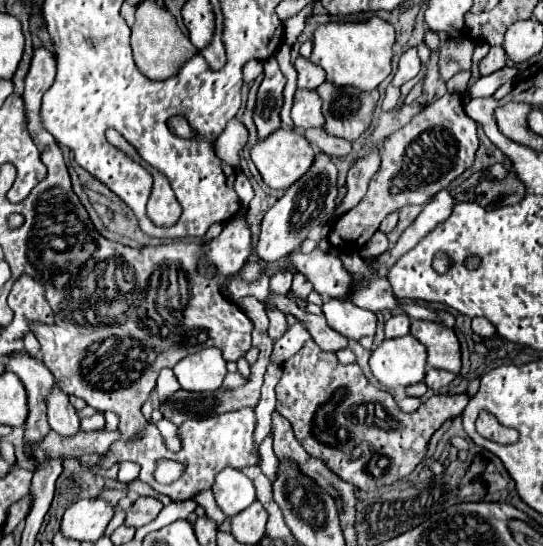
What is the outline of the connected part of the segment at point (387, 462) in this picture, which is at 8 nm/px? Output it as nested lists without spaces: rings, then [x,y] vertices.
[[[309,341],[299,353],[295,353],[287,363],[277,391],[277,413],[291,421],[295,437],[313,457],[325,461],[325,465],[337,473],[341,479],[349,481],[361,491],[381,489],[403,477],[407,477],[425,457],[427,443],[431,435],[447,421],[461,415],[461,401],[465,395],[433,395],[415,413],[403,413],[391,393],[373,387],[357,363],[341,365],[335,353],[327,353]]]

